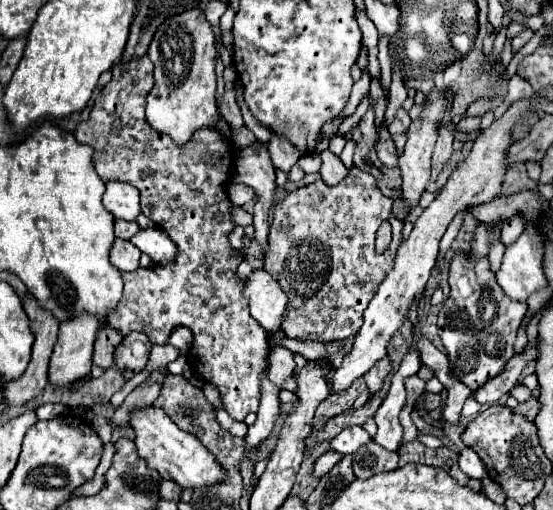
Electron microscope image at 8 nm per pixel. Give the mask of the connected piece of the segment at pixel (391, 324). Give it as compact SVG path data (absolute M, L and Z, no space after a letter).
M519 100L499 120L495 120L487 130L483 130L475 138L471 154L453 170L453 174L449 176L441 194L417 218L413 232L399 246L391 272L379 284L379 290L375 292L373 300L369 302L369 308L365 310L365 320L353 340L351 352L345 354L343 364L335 370L335 374L331 378L331 394L347 390L359 376L363 376L377 360L381 360L385 356L387 342L391 340L395 330L401 328L403 320L407 318L407 310L409 310L411 302L415 300L417 294L423 294L423 290L425 290L427 278L429 278L431 268L435 266L435 260L439 254L439 242L441 242L449 222L453 220L453 216L461 210L491 202L493 198L499 196L501 182L505 176L505 150L511 144L511 128L529 112L531 112L529 100Z

